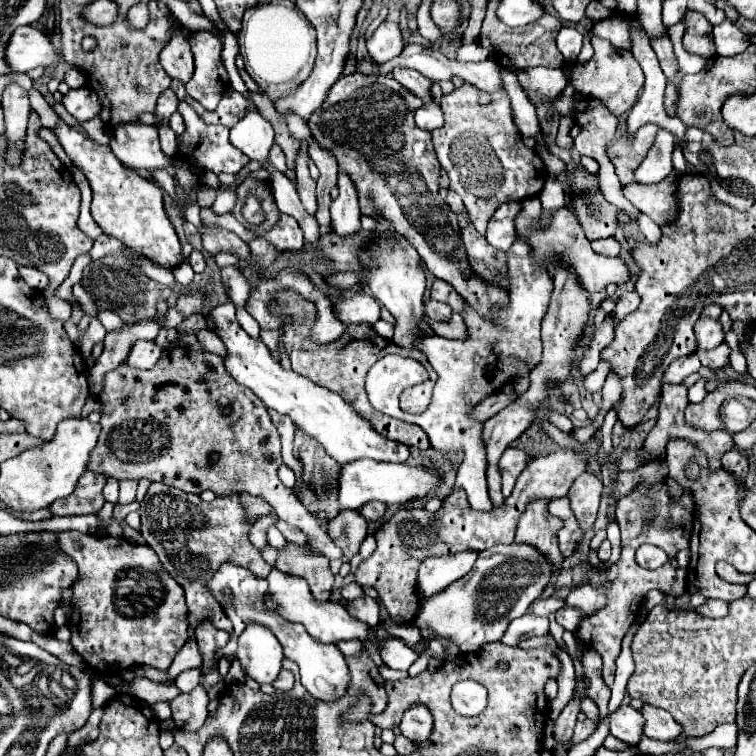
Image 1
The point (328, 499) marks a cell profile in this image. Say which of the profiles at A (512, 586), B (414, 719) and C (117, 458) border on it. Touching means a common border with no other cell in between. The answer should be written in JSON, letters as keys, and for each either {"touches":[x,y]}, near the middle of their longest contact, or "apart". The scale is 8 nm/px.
{"A":"apart","B":"apart","C":{"touches":[308,510]}}

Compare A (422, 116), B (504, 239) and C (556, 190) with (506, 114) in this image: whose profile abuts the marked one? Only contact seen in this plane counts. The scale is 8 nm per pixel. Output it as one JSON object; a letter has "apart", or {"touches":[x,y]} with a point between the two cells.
{"A":{"touches":[443,117]},"B":{"touches":[496,210]},"C":{"touches":[543,187]}}

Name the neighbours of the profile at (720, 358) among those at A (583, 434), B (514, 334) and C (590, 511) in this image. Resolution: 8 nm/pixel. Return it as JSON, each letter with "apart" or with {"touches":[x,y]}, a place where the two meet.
{"A":"apart","B":"apart","C":"apart"}

